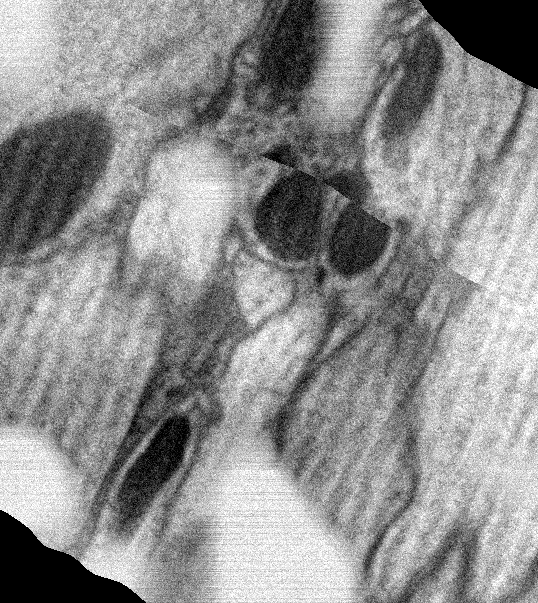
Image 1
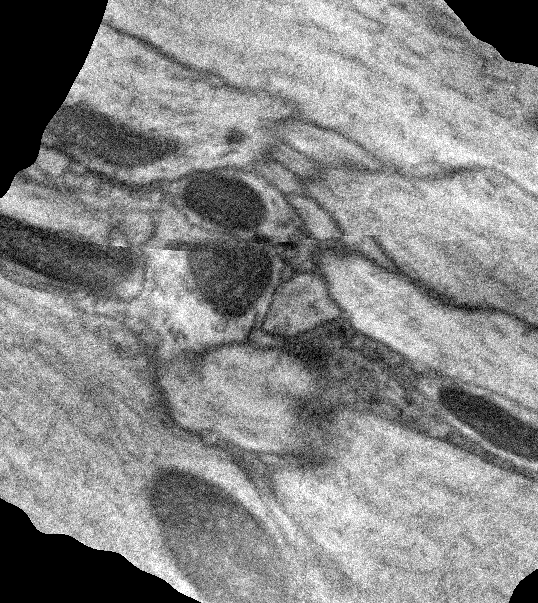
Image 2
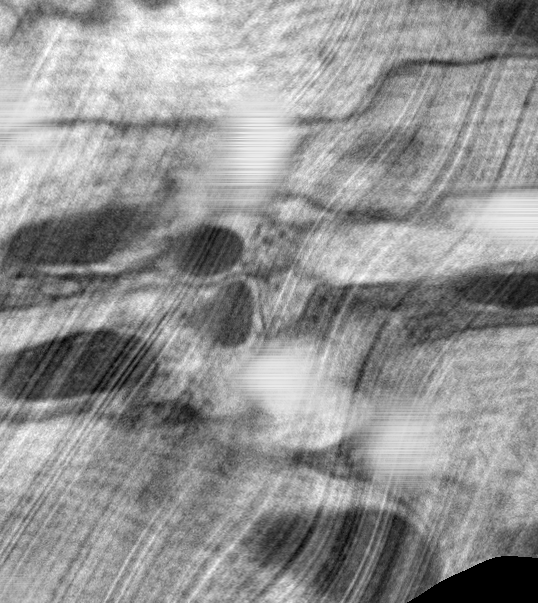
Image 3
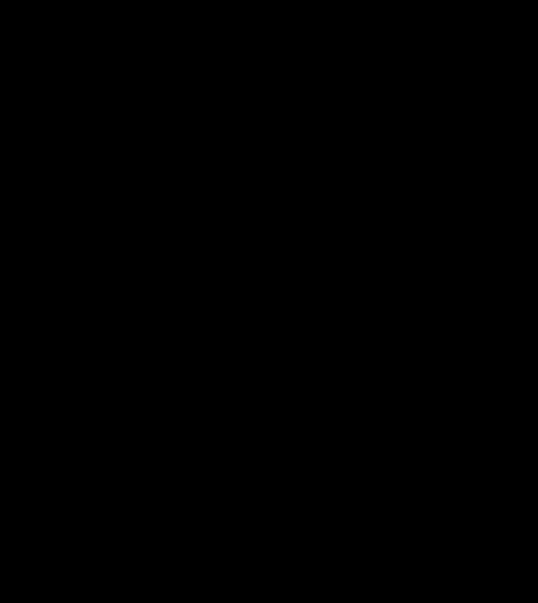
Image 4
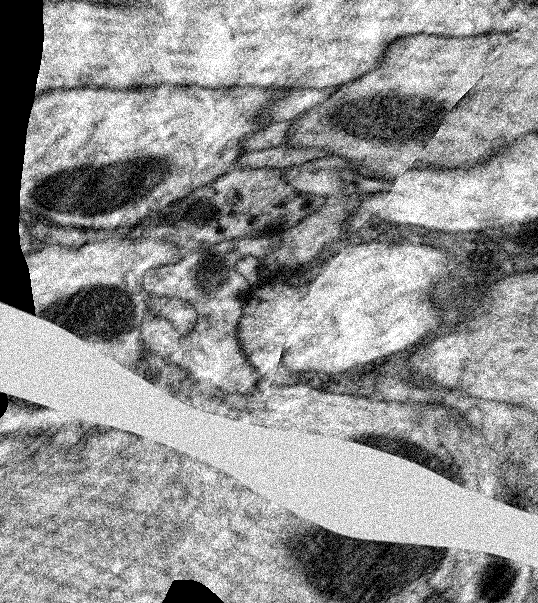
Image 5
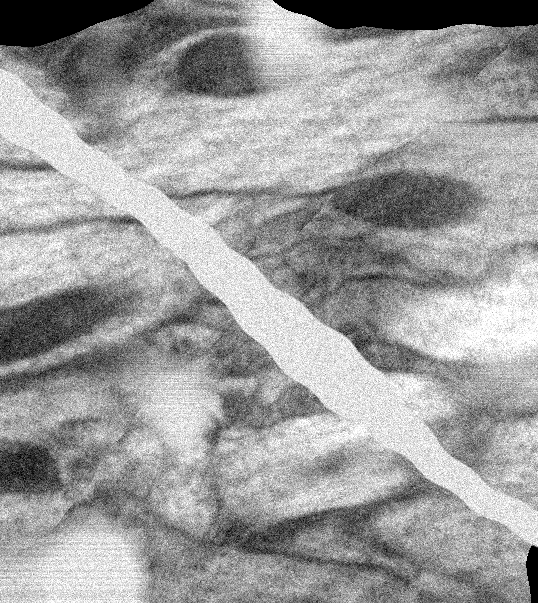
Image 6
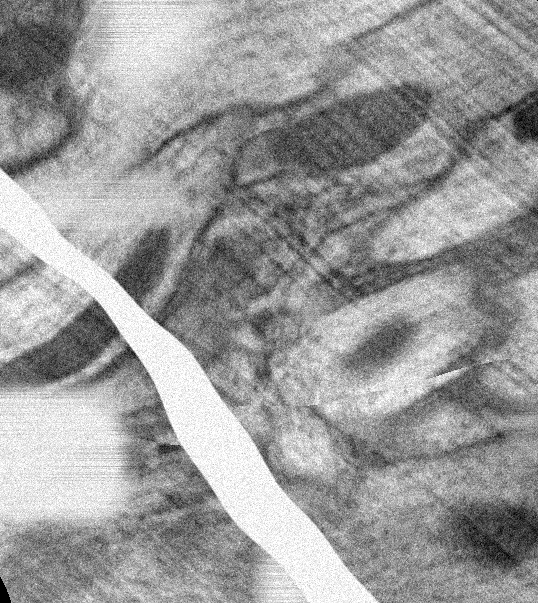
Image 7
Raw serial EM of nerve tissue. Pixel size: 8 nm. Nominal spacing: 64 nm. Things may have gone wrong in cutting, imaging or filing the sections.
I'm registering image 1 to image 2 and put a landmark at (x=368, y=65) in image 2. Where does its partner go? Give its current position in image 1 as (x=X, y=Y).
(x=499, y=382)

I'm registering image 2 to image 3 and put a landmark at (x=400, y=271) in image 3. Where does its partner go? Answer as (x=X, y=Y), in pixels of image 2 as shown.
(x=426, y=357)

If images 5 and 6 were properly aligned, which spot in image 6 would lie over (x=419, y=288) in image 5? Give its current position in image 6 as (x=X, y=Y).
(x=367, y=451)

